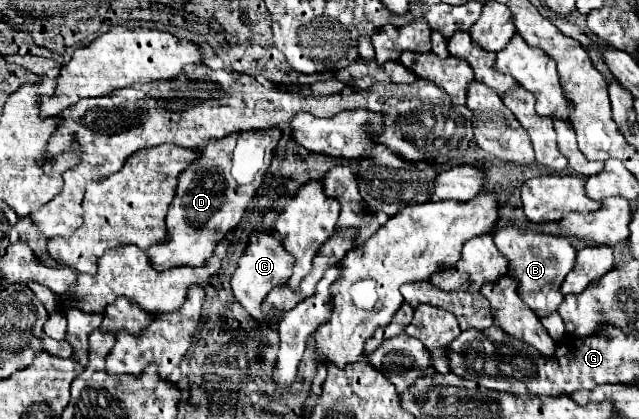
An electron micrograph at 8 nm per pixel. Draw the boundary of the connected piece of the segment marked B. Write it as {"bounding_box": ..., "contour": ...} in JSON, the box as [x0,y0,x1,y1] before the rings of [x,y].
{"bounding_box":[493,228,575,314],"contour":[[[499,228],[493,234],[493,240],[499,252],[509,260],[509,276],[517,282],[519,298],[535,312],[535,314],[553,314],[563,302],[563,294],[559,286],[567,272],[575,266],[575,246],[565,236],[541,234],[533,230],[519,228]]]}

